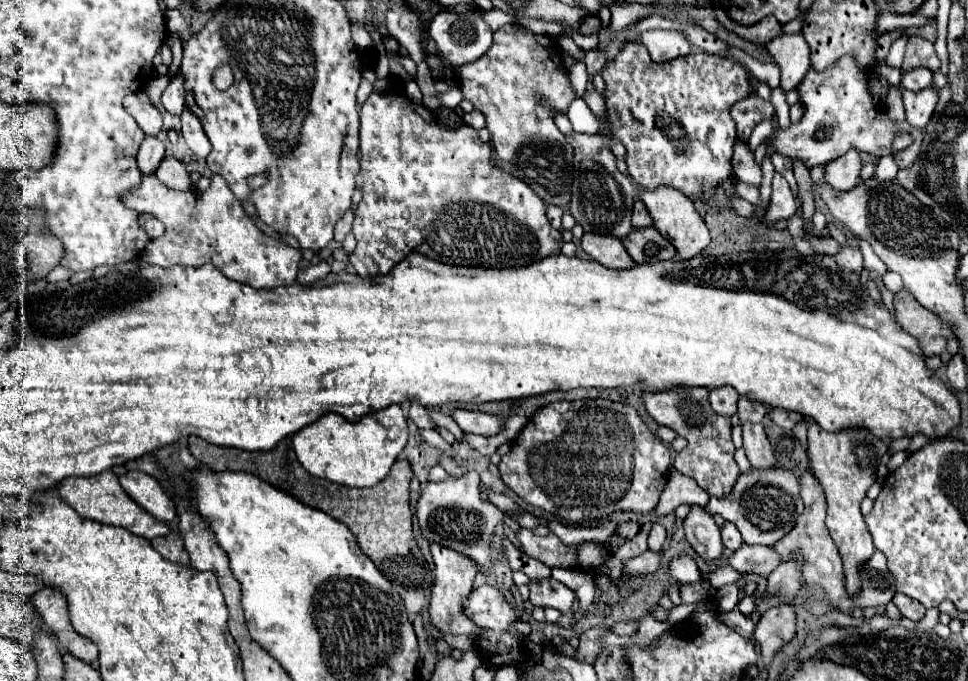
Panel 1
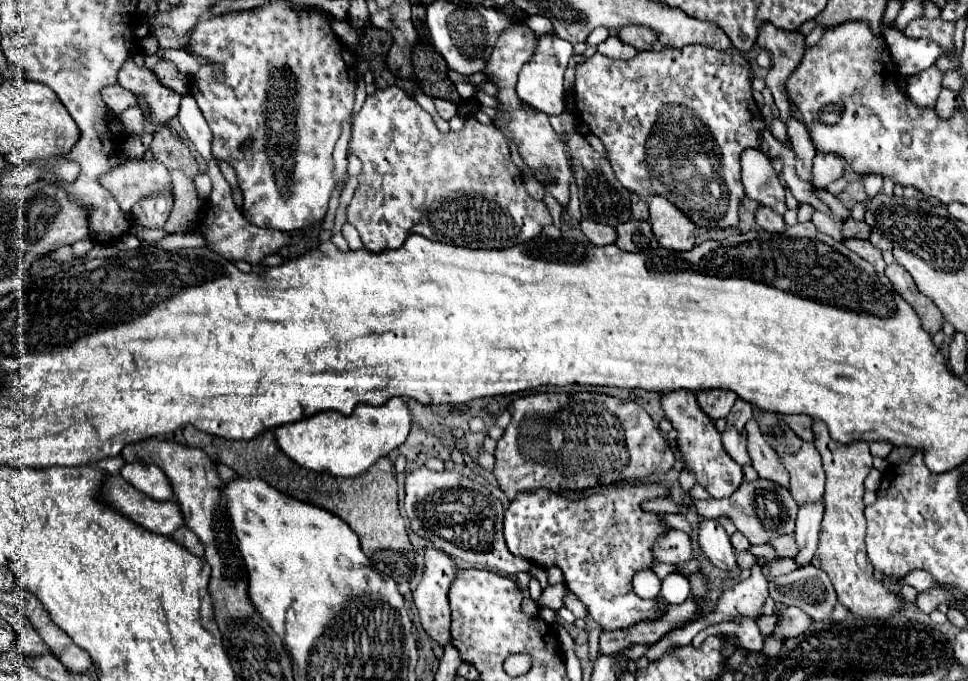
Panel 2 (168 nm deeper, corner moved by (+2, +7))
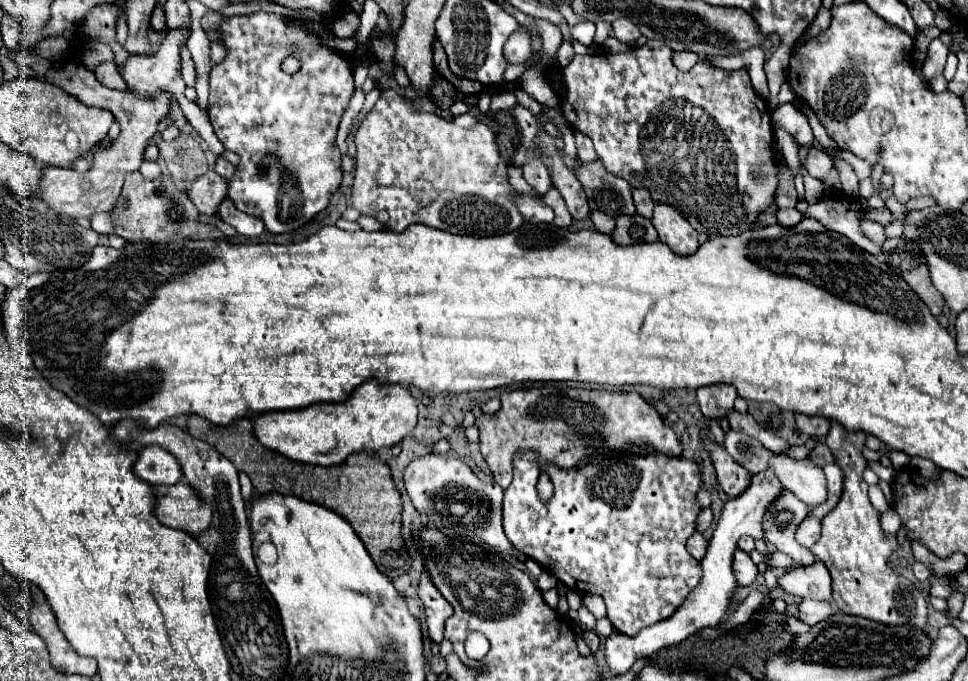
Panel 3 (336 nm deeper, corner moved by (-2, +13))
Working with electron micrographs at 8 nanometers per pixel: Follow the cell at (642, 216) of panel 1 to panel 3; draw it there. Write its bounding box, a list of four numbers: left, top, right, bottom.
[634,189,654,217]

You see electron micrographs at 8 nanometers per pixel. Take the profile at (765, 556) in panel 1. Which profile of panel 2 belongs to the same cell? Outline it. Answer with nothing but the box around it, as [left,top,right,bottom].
[768,535,798,557]

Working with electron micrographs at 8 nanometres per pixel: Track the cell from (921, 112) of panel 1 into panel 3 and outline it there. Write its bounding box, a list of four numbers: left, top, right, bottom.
[922,39,948,79]

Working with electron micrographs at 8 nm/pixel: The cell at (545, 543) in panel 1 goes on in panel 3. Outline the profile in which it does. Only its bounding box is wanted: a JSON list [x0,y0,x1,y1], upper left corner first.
[502,451,702,635]

